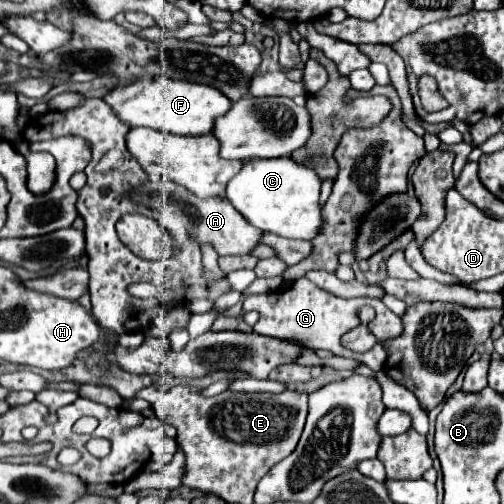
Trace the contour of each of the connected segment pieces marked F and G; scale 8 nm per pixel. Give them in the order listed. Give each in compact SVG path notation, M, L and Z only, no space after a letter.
M167 75L149 77L143 81L135 81L131 85L121 85L111 89L103 101L113 109L119 121L127 127L153 127L161 131L169 131L175 135L197 135L209 133L213 121L229 109L231 101L217 89L191 81L177 81Z
M307 277L295 279L293 283L271 291L271 293L263 293L263 295L251 295L243 301L243 309L255 309L259 313L259 321L253 325L253 331L265 337L277 337L283 341L293 341L297 345L301 345L303 349L309 351L331 351L333 355L339 357L349 357L355 361L365 363L367 367L371 367L373 371L381 371L385 365L385 349L383 345L375 345L371 351L367 353L353 353L345 347L341 347L339 339L343 333L347 333L349 329L361 325L359 317L357 317L357 309L363 305L371 305L375 309L375 319L367 325L369 331L377 337L377 341L389 339L389 337L397 337L401 333L401 319L389 311L379 299L373 297L353 297L353 299L341 299L335 297L323 289L319 289L315 283L311 283Z

